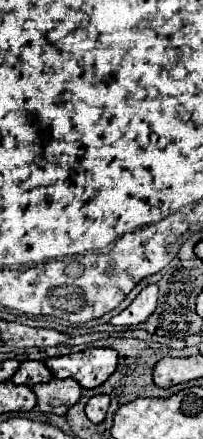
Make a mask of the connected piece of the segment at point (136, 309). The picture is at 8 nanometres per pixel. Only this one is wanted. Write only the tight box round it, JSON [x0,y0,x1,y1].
[111,284,157,326]

